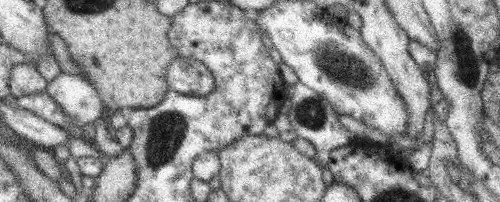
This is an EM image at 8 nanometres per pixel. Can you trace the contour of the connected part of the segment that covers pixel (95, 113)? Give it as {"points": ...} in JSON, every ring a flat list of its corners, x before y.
{"points":[[60,72,47,82,44,90,56,101,62,114,80,128,93,123,103,113,102,100,94,91,94,86,82,76]]}

